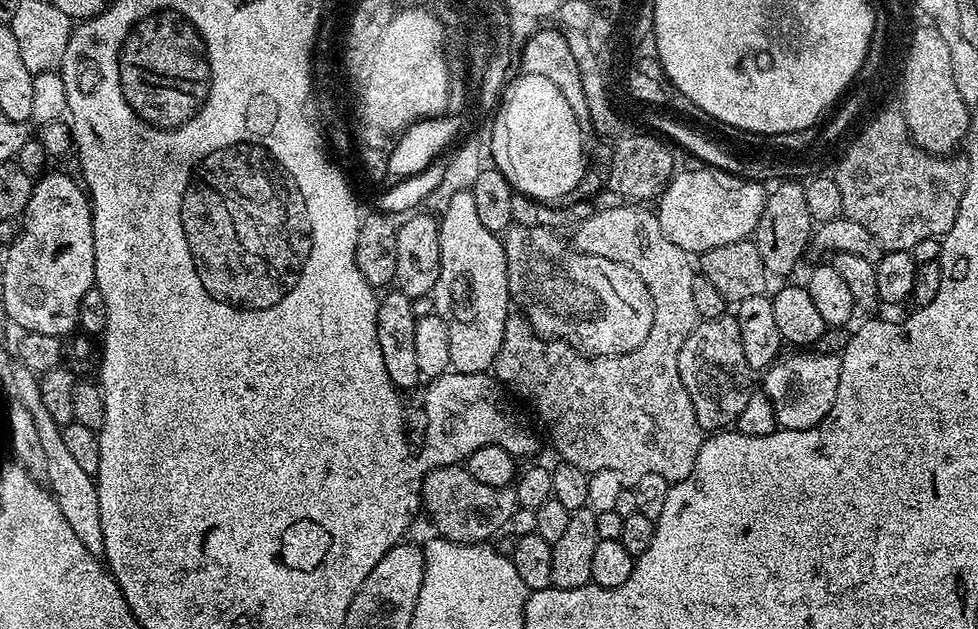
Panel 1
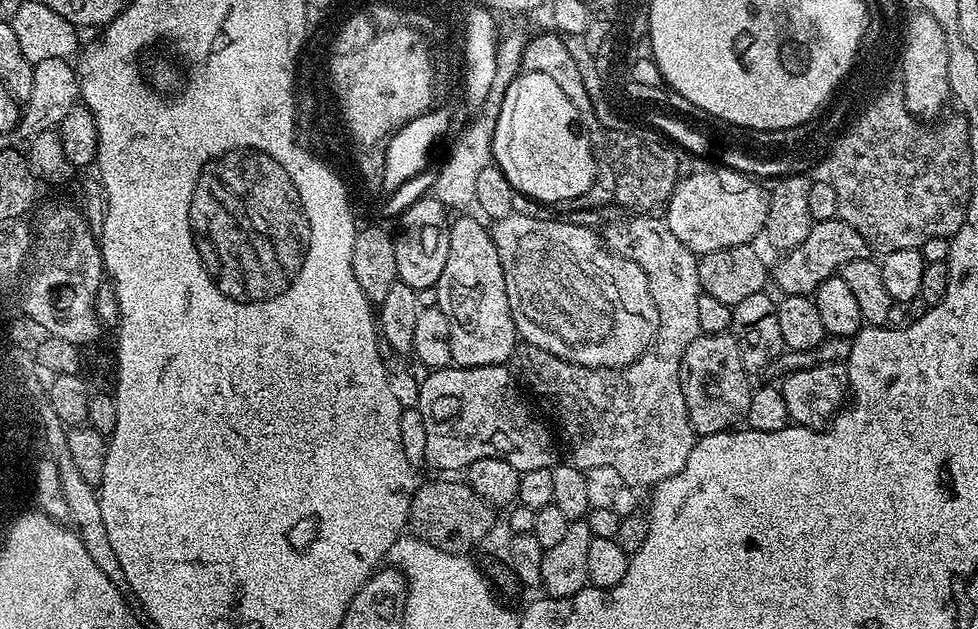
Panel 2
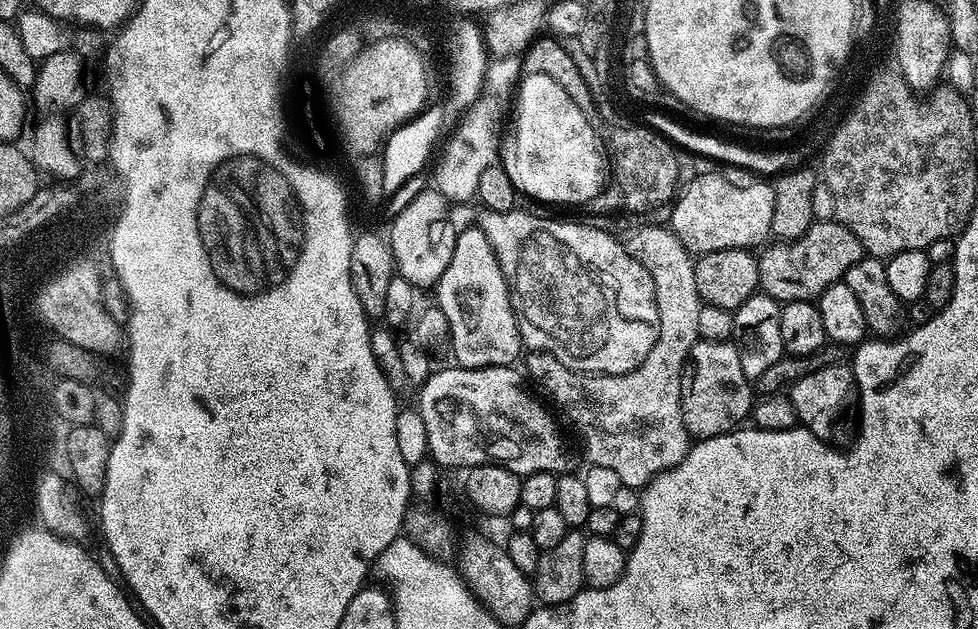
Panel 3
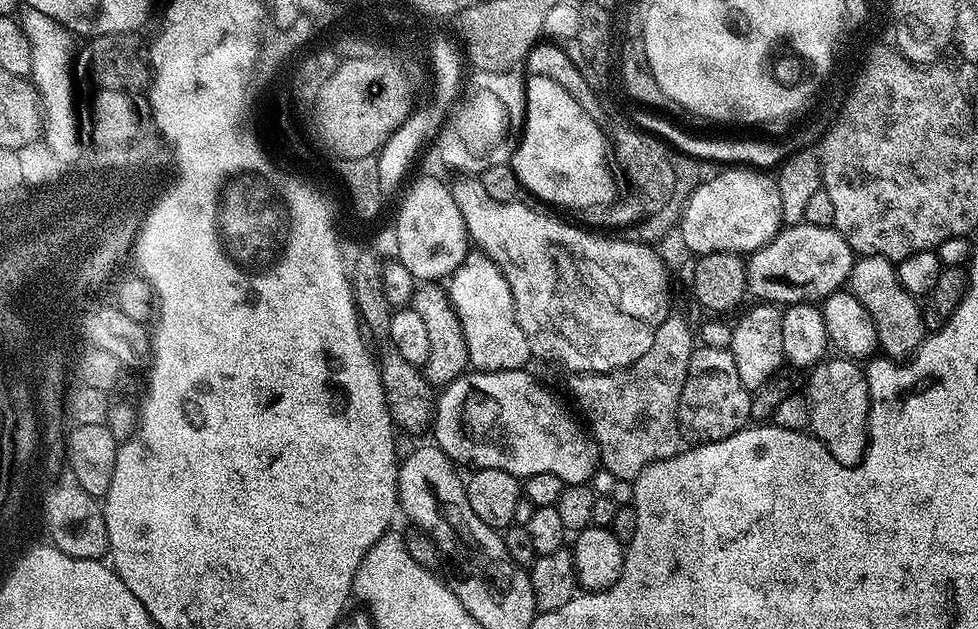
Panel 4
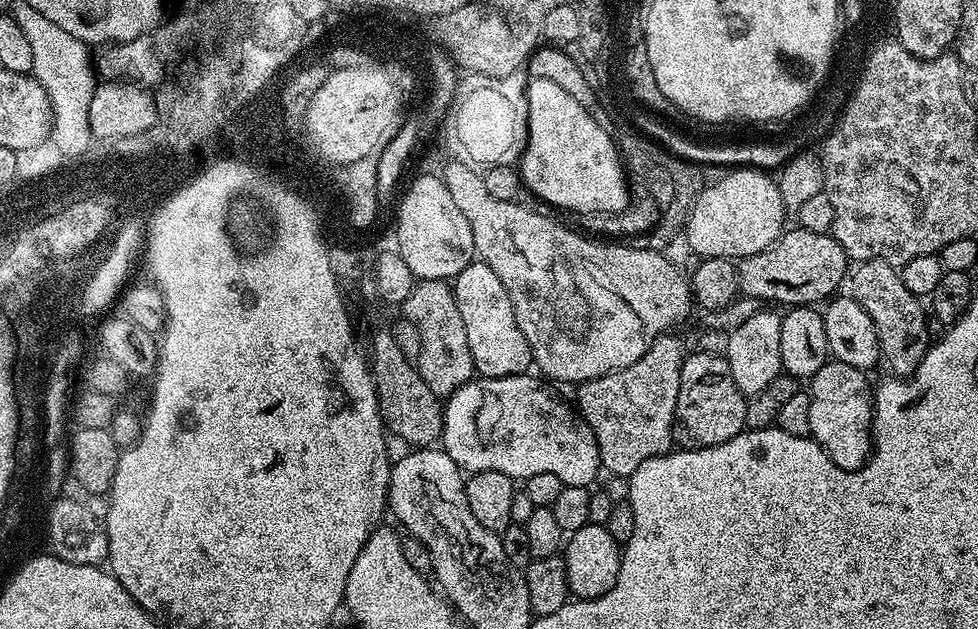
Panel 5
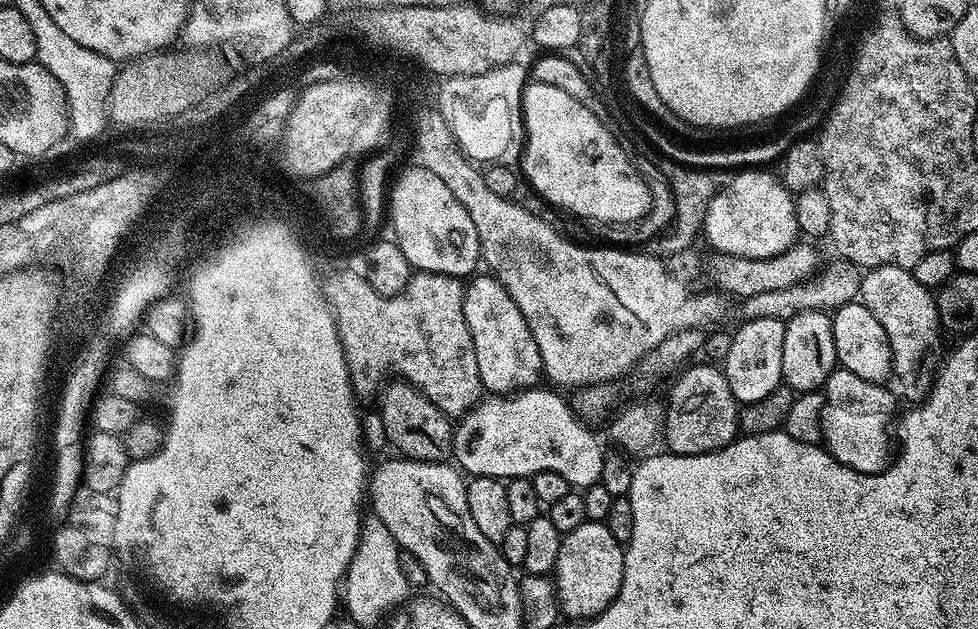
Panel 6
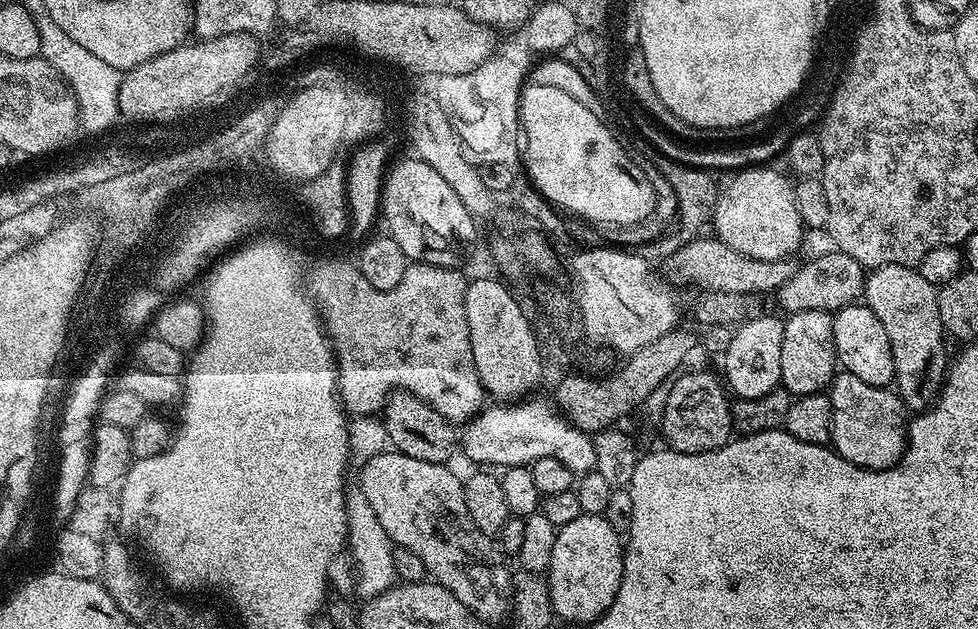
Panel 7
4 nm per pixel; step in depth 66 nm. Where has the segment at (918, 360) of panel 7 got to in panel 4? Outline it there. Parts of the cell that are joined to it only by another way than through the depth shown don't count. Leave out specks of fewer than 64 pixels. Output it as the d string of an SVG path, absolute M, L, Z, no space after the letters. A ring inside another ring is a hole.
M861 256L852 266L847 287L870 310L874 326L878 330L878 348L889 358L907 358L915 352L926 335L924 316L920 313L917 297L901 287L896 278L896 264L881 256Z

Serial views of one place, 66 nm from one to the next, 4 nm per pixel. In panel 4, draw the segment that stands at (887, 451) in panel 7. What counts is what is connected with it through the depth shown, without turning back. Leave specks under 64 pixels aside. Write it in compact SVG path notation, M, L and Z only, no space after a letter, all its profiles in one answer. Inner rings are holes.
M825 359L807 373L808 423L811 435L821 440L832 457L851 466L860 463L868 448L868 377L857 361L832 359Z

